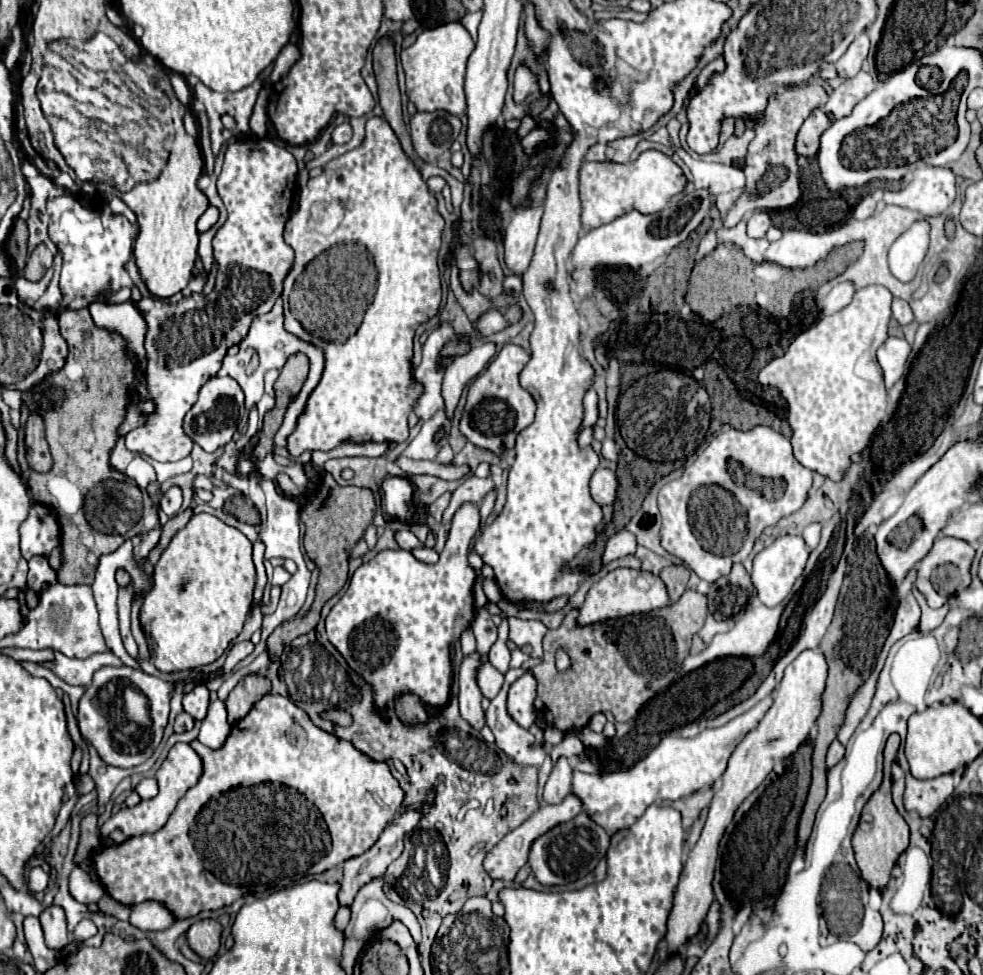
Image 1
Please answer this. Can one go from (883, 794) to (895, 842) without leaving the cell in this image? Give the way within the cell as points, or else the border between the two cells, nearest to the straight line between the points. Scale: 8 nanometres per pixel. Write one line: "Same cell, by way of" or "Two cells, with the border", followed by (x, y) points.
Same cell, by way of (882, 819)

